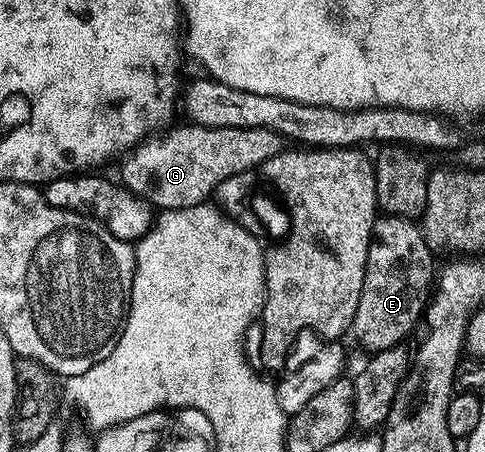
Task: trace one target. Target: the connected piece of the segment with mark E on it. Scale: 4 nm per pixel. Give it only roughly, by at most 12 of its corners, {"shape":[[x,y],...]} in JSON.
{"shape":[[376,216],[353,334],[406,342],[437,264],[410,217]]}

